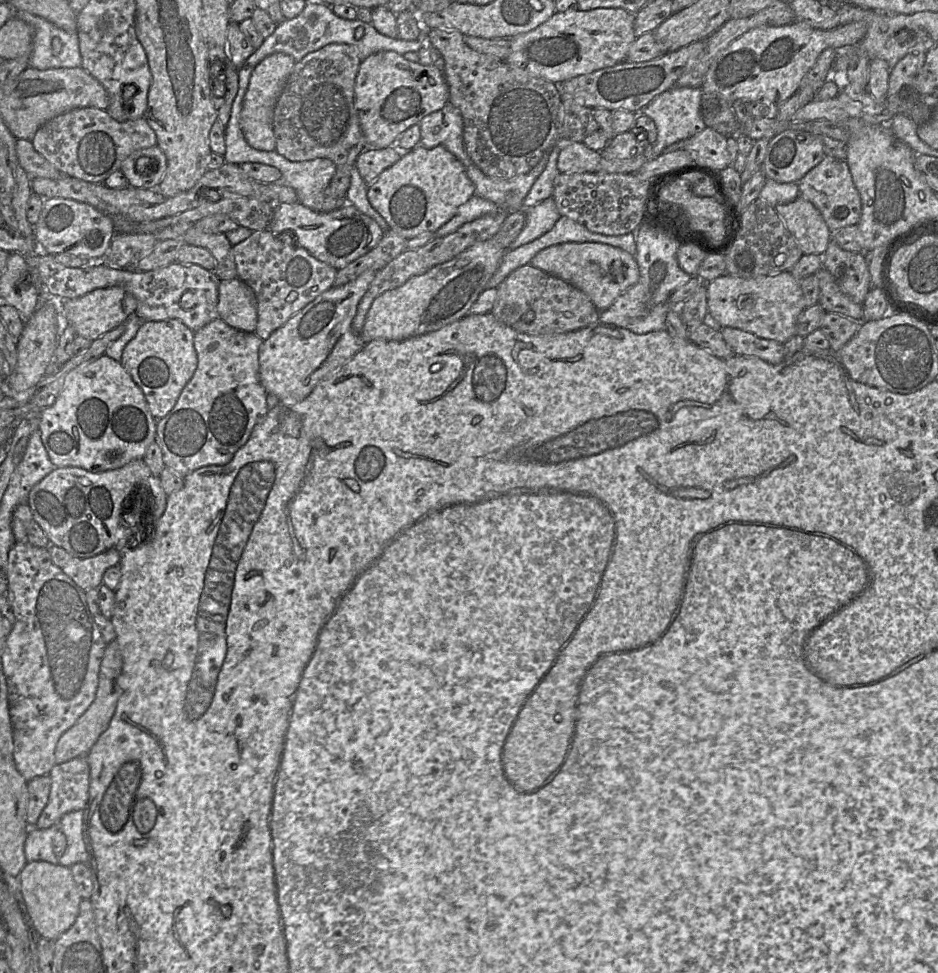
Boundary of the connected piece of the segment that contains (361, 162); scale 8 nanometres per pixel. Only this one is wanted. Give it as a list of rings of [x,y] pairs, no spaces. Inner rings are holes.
[[[392,147],[365,149],[357,157],[355,168],[364,182],[369,185],[381,172],[397,162],[401,155]]]

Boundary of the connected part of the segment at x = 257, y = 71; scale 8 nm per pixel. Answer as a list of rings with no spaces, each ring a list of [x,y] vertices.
[[[275,53],[263,59],[252,71],[240,114],[240,128],[247,143],[256,150],[276,149],[273,132],[274,108],[295,64],[289,55]]]

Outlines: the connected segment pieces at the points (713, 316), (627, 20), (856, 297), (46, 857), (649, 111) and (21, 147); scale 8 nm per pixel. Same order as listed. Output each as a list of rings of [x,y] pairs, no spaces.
[[[790,271],[753,278],[723,274],[706,285],[708,320],[715,326],[738,328],[780,343],[796,336],[796,320],[805,305],[799,280]]]
[[[596,8],[588,11],[555,12],[547,21],[535,29],[507,38],[511,42],[511,52],[506,62],[527,73],[561,84],[571,78],[592,73],[594,71],[615,66],[626,60],[631,44],[636,40],[634,34],[635,14],[622,8]]]
[[[831,239],[823,253],[823,267],[829,271],[844,293],[855,302],[863,304],[872,288],[864,252],[846,251]]]
[[[60,822],[46,829],[29,828],[24,843],[27,862],[47,861],[54,865],[60,865],[59,858],[53,852],[53,837],[58,830],[60,830]]]
[[[673,86],[655,96],[641,110],[641,113],[654,121],[657,128],[656,141],[653,144],[648,143],[644,151],[647,160],[656,159],[663,154],[666,147],[676,142],[681,142],[681,145],[685,145],[685,141],[681,140],[686,140],[706,128],[700,110],[701,95],[702,90],[700,88]]]
[[[16,139],[16,153],[20,165],[31,178],[59,179],[63,174],[39,154],[32,142]]]

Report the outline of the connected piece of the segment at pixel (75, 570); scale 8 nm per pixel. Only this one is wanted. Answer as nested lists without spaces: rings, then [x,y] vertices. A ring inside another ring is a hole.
[[[50,545],[48,552],[52,562],[85,591],[99,588],[104,572],[111,566],[119,565],[122,556],[116,548],[89,558],[74,557],[56,545]]]

